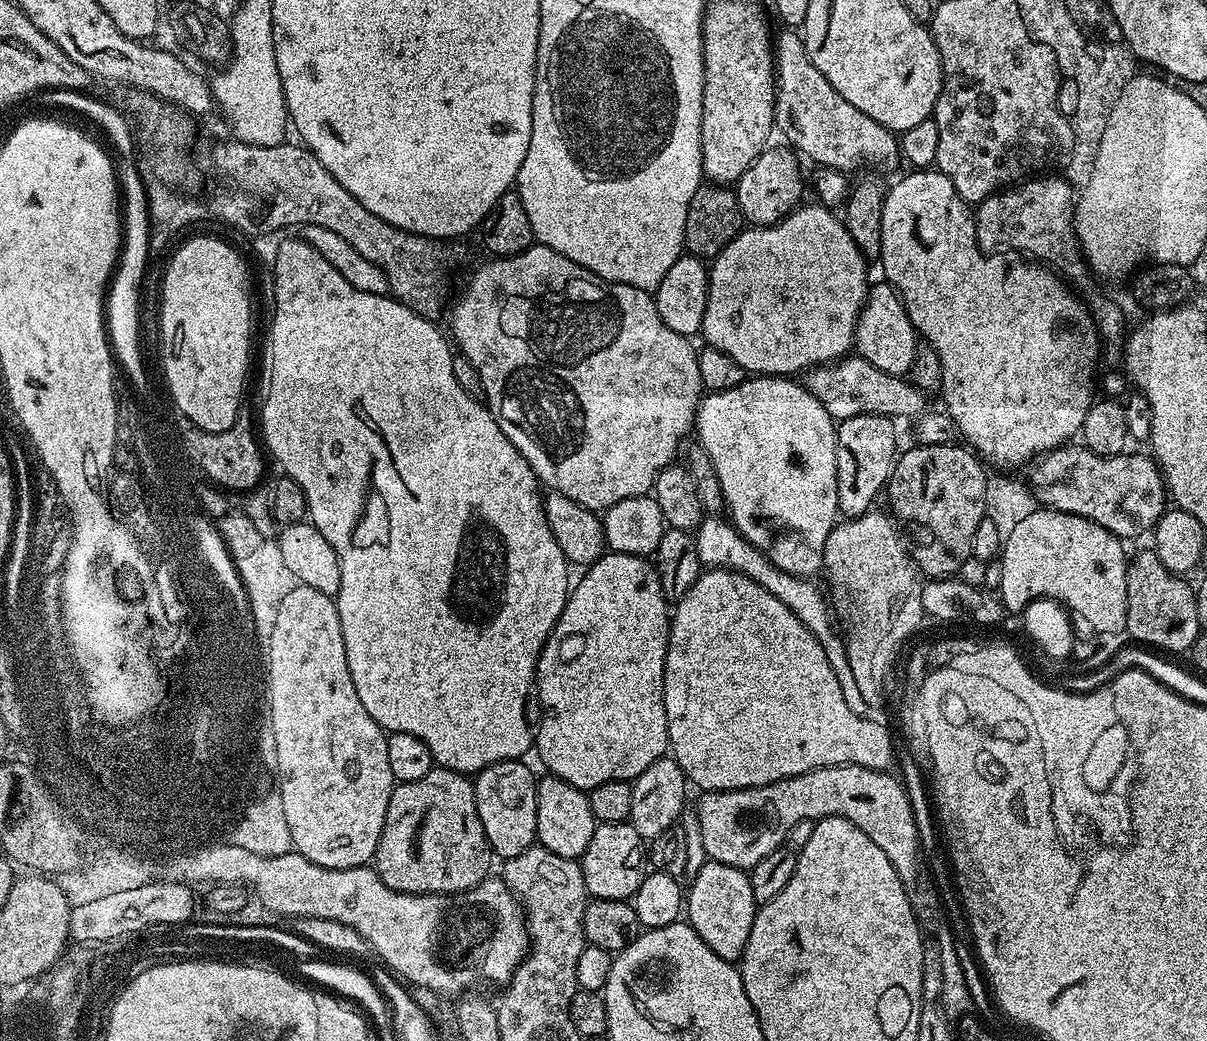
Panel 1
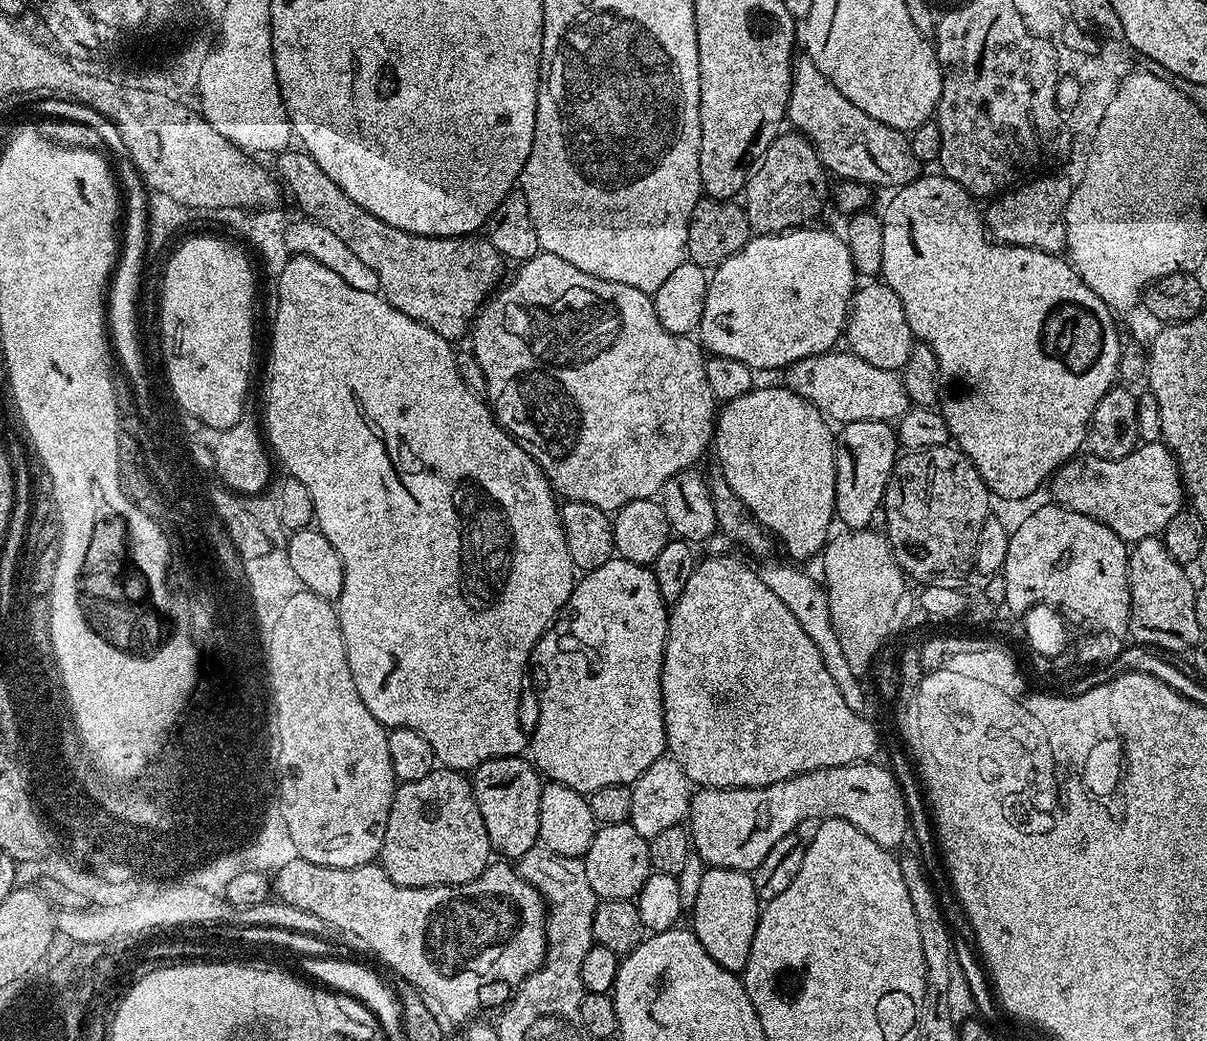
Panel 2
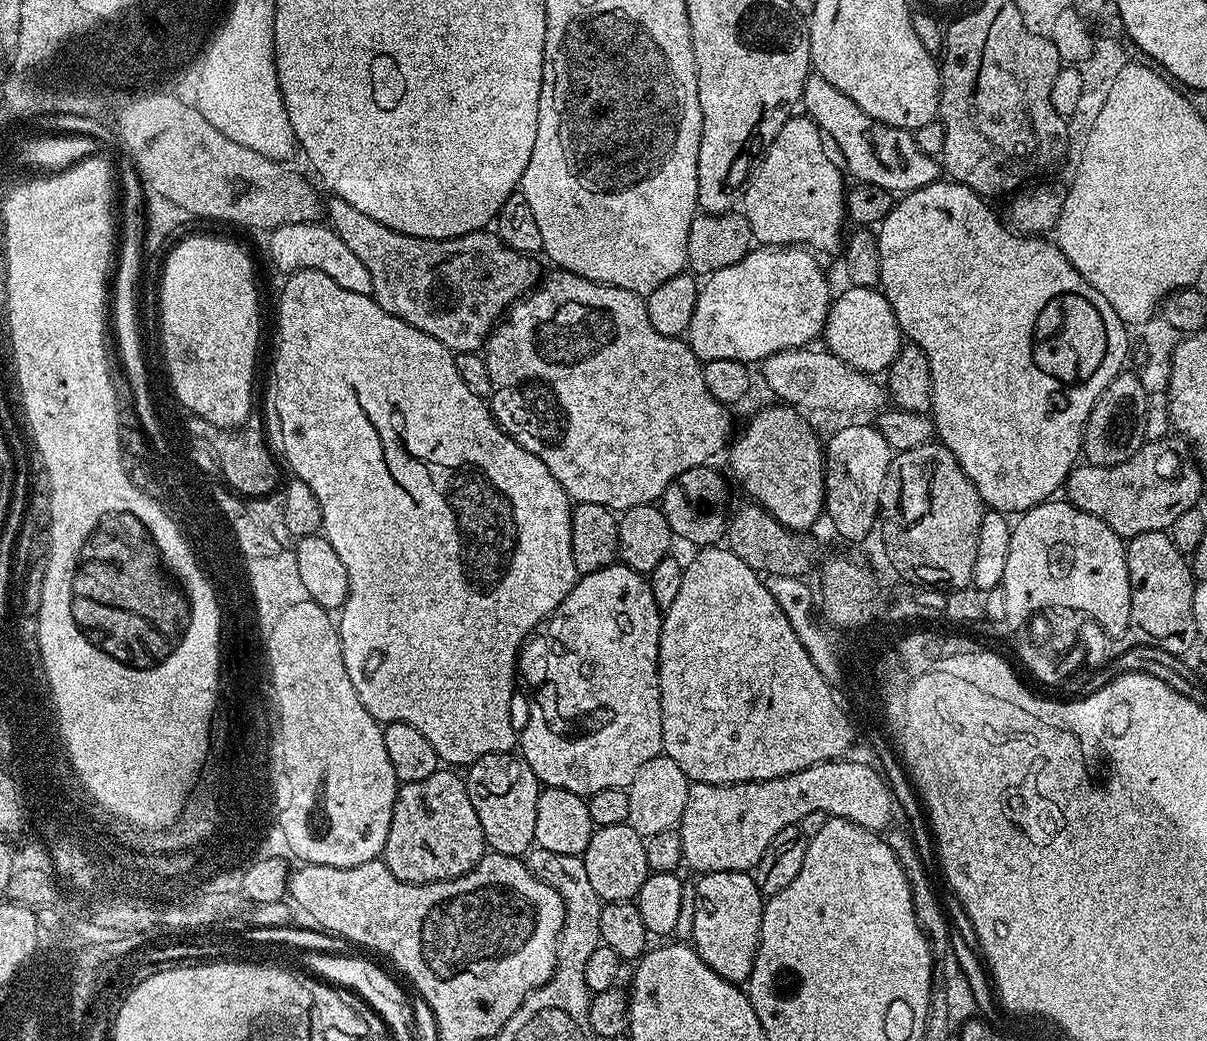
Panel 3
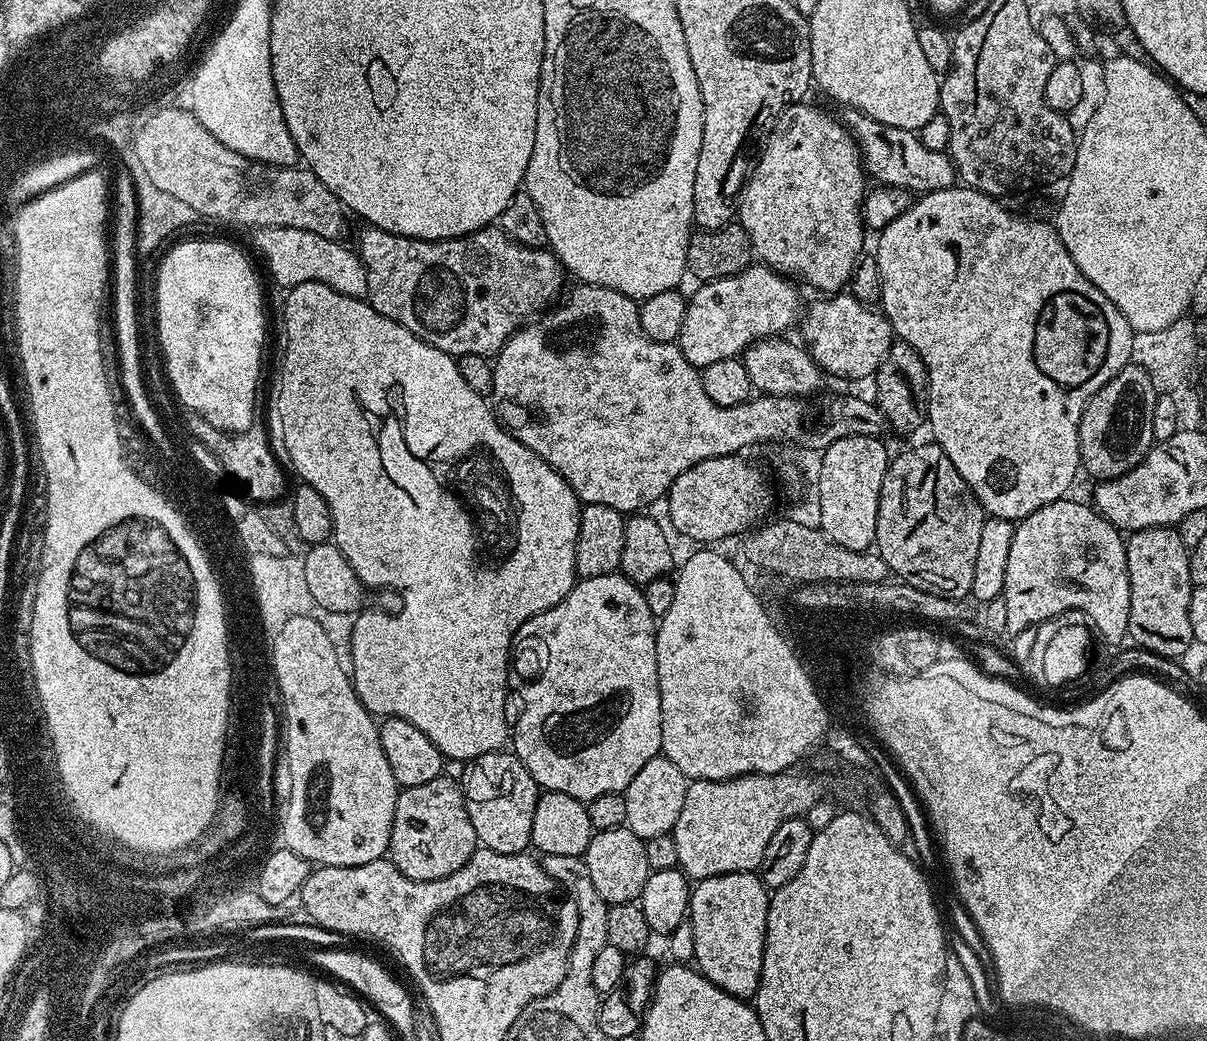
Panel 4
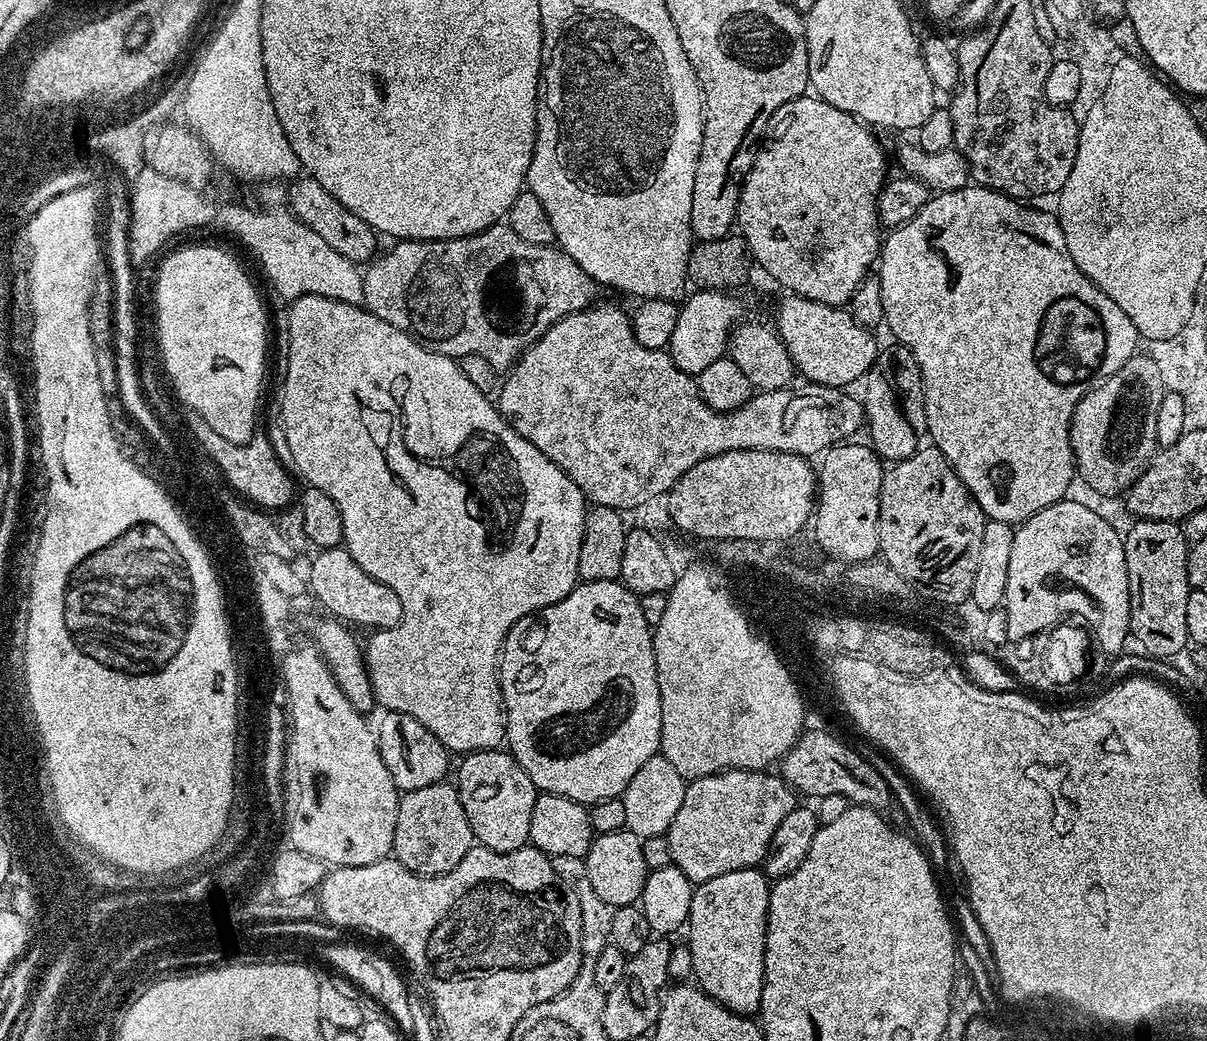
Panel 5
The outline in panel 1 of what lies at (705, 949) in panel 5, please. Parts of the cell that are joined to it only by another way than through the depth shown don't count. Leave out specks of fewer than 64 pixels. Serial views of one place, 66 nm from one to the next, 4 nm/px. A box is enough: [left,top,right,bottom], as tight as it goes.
[686,859,757,962]

